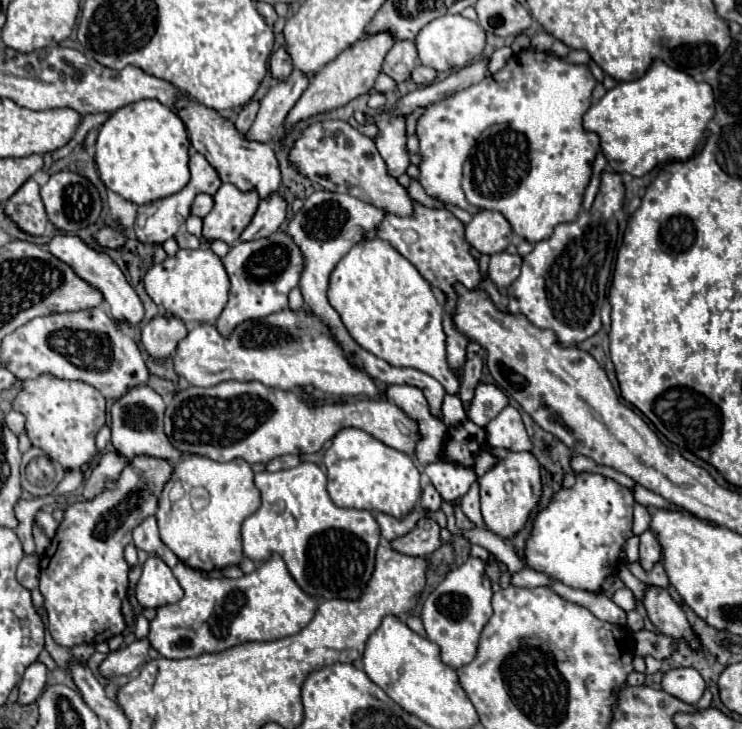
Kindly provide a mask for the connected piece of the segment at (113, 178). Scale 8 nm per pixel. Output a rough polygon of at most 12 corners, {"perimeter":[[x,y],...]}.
{"perimeter":[[159,101],[117,109],[95,163],[135,205],[189,183],[185,123]]}

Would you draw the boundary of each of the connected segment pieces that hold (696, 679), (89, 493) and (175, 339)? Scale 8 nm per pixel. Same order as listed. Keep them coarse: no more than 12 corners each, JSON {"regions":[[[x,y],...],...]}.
{"regions":[[[679,667],[663,675],[661,687],[695,705],[705,691],[697,669]],[[105,453],[89,475],[83,497],[93,499],[107,479],[117,479],[127,459]],[[159,315],[141,329],[141,345],[165,361],[187,333],[181,319]]]}

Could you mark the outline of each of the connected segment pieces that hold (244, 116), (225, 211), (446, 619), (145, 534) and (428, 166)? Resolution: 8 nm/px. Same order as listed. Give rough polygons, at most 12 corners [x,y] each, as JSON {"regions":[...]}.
{"regions":[[[249,101],[235,119],[241,135],[249,131],[259,103]],[[221,185],[203,237],[231,245],[249,225],[259,197]],[[469,557],[421,609],[427,639],[453,669],[477,653],[491,581]],[[155,517],[133,529],[133,545],[161,557],[171,569],[177,555],[161,541]],[[551,53],[427,107],[427,195],[529,243],[577,219],[595,77]]]}

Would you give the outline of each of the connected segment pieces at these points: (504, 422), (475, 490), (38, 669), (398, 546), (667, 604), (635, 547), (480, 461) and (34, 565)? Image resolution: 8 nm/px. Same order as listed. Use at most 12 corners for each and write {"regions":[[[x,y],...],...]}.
{"regions":[[[503,409],[487,427],[487,443],[533,451],[521,415]],[[477,483],[461,497],[461,509],[473,525],[483,525]],[[41,661],[25,669],[19,683],[19,703],[41,695],[49,669]],[[421,517],[415,529],[391,547],[411,557],[433,555],[441,547],[441,527]],[[647,585],[643,605],[657,631],[691,639],[667,589]],[[633,535],[626,544],[626,559],[639,561],[639,538]],[[481,451],[475,461],[475,473],[481,477],[499,463],[489,451]],[[27,553],[17,579],[27,589],[39,585],[39,553]]]}

